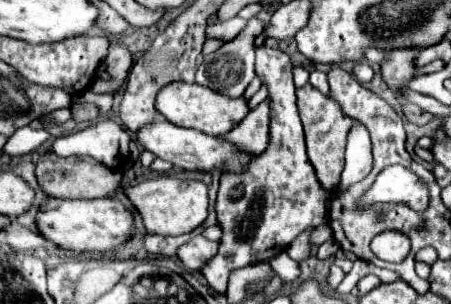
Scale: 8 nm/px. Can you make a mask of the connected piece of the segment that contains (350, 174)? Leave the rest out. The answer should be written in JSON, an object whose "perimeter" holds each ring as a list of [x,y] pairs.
{"perimeter":[[[357,122],[351,126],[347,136],[345,170],[341,174],[341,184],[361,182],[371,172],[371,142],[367,128]]]}

